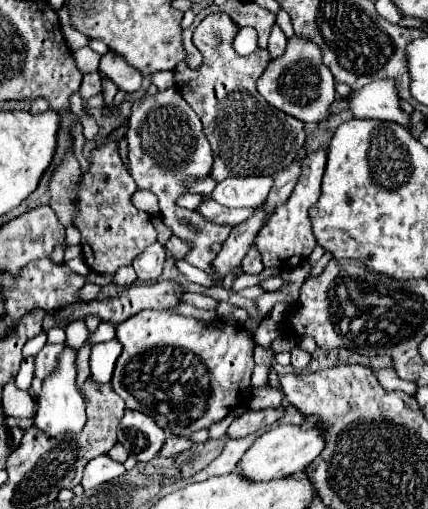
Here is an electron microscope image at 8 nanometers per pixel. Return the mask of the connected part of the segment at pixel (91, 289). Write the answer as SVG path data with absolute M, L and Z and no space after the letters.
M85 283L85 285L79 291L79 297L81 301L92 301L96 299L101 287L96 284Z

